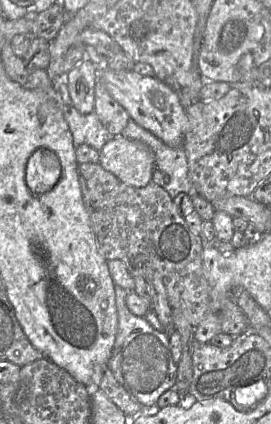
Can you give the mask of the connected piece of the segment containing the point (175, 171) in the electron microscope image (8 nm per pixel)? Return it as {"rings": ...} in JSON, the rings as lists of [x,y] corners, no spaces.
{"rings":[[[132,119],[121,135],[128,139],[140,141],[152,150],[156,167],[171,177],[169,182],[164,181],[163,188],[173,199],[179,193],[186,193],[191,198],[198,194],[189,177],[188,162],[183,146],[171,147],[167,145]]]}

